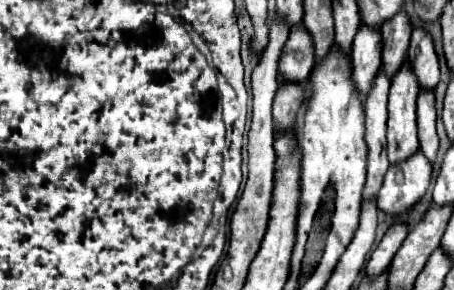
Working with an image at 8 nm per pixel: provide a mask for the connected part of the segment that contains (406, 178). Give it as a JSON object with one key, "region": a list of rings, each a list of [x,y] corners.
{"region":[[[417,151],[417,157],[401,161],[401,165],[391,165],[385,173],[385,181],[377,197],[377,207],[391,215],[407,211],[429,187],[429,177],[431,165],[425,161],[421,151]]]}

